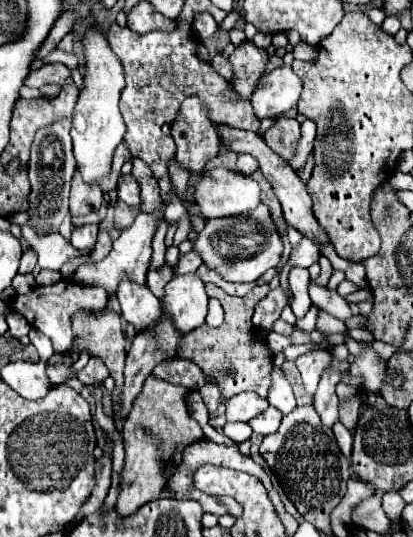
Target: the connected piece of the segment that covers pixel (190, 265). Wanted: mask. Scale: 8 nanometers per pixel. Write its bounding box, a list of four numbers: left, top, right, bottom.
[173,251,201,275]

